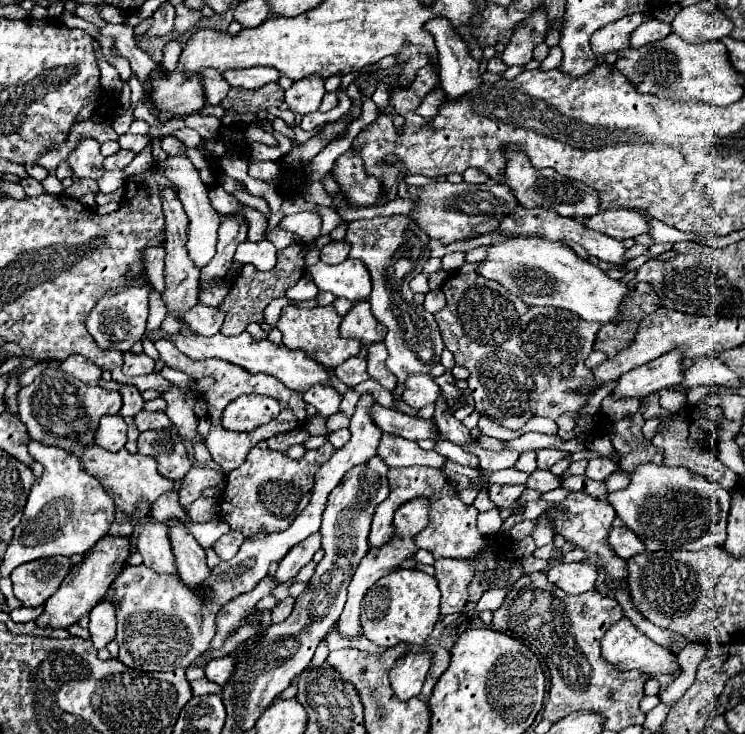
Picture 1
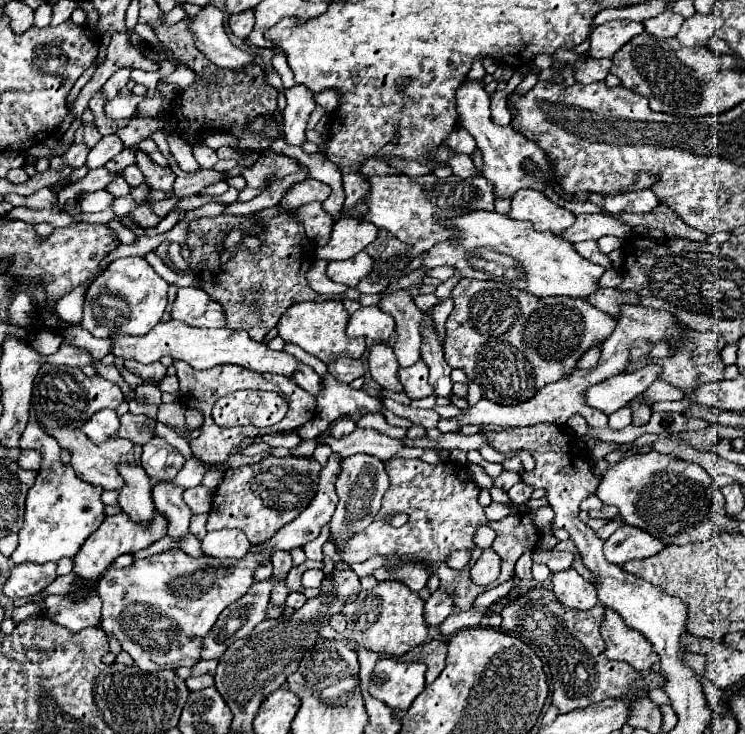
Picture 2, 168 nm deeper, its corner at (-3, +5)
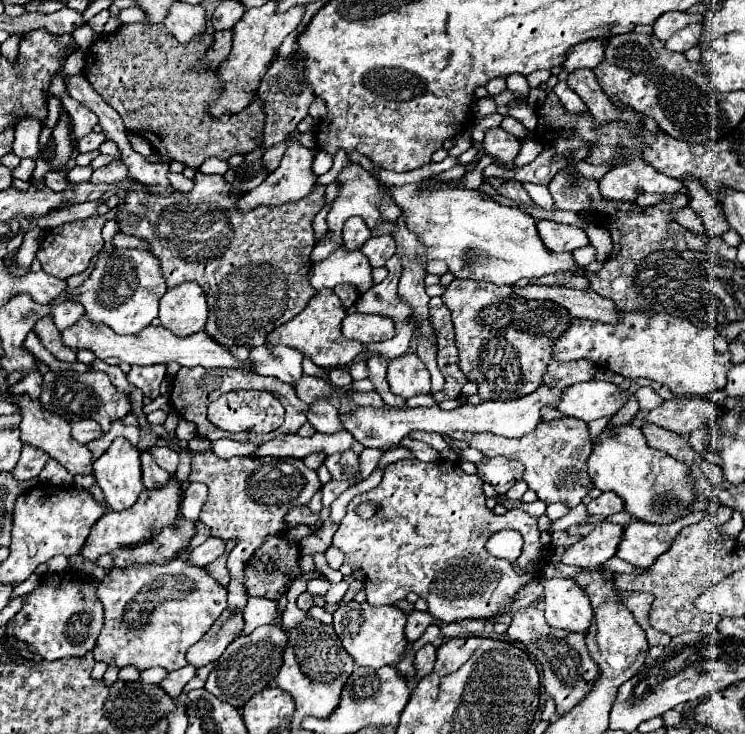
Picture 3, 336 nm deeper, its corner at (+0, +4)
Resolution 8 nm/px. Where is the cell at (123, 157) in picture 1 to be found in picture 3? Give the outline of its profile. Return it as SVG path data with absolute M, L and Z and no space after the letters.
M112 160L110 164L94 170L90 182L94 182L94 184L100 184L100 182L104 182L104 184L118 184L118 180L124 180L124 178L128 178L126 164L122 160Z

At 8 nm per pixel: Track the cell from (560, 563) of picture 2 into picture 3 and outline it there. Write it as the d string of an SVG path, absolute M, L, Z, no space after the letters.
M598 524L592 534L582 538L580 542L572 544L564 556L562 562L570 566L600 566L608 558L616 554L616 548L620 544L624 526L616 524Z

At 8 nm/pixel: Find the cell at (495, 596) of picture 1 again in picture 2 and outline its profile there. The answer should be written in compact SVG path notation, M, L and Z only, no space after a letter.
M471 609L469 613L467 611L453 611L443 623L441 623L441 631L445 631L445 635L451 635L451 633L457 633L459 629L467 629L467 627L475 627L481 623L483 619L483 611L481 609Z

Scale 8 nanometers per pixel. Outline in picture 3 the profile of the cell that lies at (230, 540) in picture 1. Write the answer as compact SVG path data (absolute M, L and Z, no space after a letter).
M210 536L204 544L200 544L198 548L192 550L192 556L188 562L194 566L206 566L206 564L214 562L218 556L222 556L224 550L226 550L226 542L222 542L216 536Z

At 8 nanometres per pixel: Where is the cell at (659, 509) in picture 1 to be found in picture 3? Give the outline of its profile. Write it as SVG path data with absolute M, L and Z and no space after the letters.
M620 426L616 438L612 430L604 430L598 440L602 440L588 458L588 476L594 486L602 492L616 492L624 500L624 510L648 524L670 524L674 518L690 514L696 490L688 474L688 468L668 456L666 452L654 450L646 444L644 434L638 426Z

